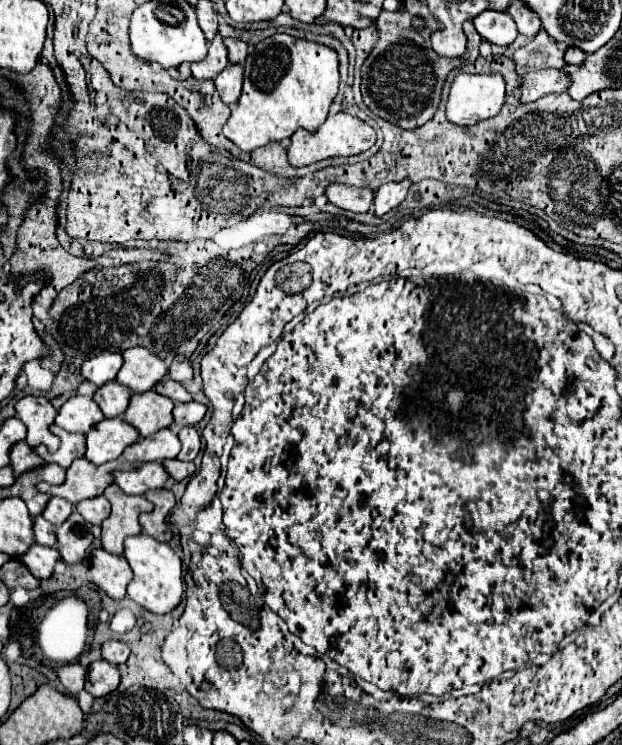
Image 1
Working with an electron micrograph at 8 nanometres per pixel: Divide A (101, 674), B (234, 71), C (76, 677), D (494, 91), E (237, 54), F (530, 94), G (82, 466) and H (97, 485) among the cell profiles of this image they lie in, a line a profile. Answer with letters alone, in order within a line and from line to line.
A
B
C
D
E
F
G H

